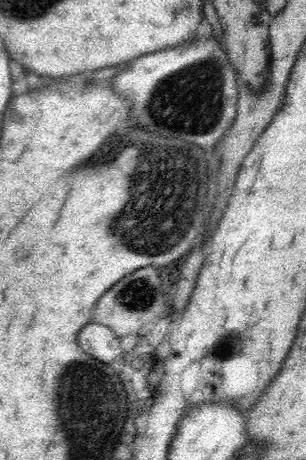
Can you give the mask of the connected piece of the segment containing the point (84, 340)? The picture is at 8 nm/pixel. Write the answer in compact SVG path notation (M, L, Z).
M92 320L80 329L77 341L84 352L106 364L122 351L119 336L108 326Z

